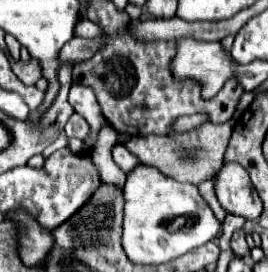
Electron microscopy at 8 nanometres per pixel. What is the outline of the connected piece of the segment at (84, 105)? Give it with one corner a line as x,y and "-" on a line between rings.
74,83
72,89
70,89
70,103
72,103
74,111
88,121
90,135
88,135
88,139
84,143
88,147
92,147
96,143
96,137
98,137
100,129
104,125
108,125
104,115
102,115
102,109
100,109
100,105
98,105
98,101
94,97
94,91
90,87
80,87
80,83

